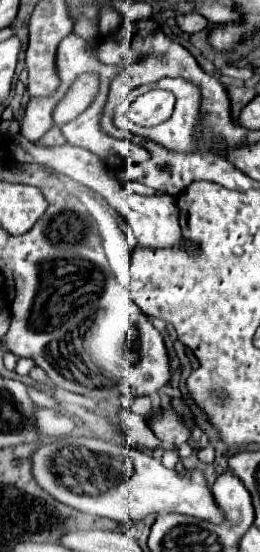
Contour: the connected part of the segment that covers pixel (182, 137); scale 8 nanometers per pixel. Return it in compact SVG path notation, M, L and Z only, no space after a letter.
M162 79L152 85L146 85L152 89L170 91L176 95L176 109L174 115L152 129L140 129L140 135L146 139L152 139L172 151L188 151L194 133L194 125L198 123L198 109L200 109L200 89L192 85L186 79Z

